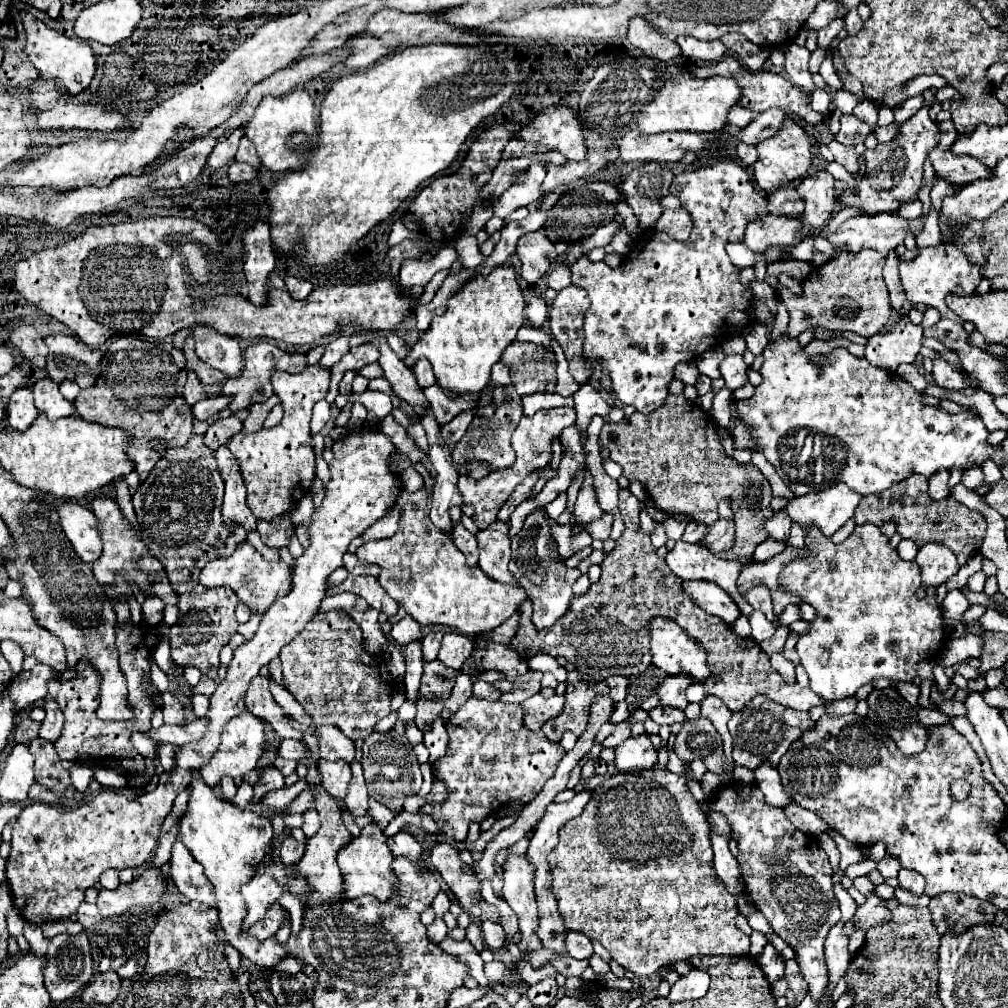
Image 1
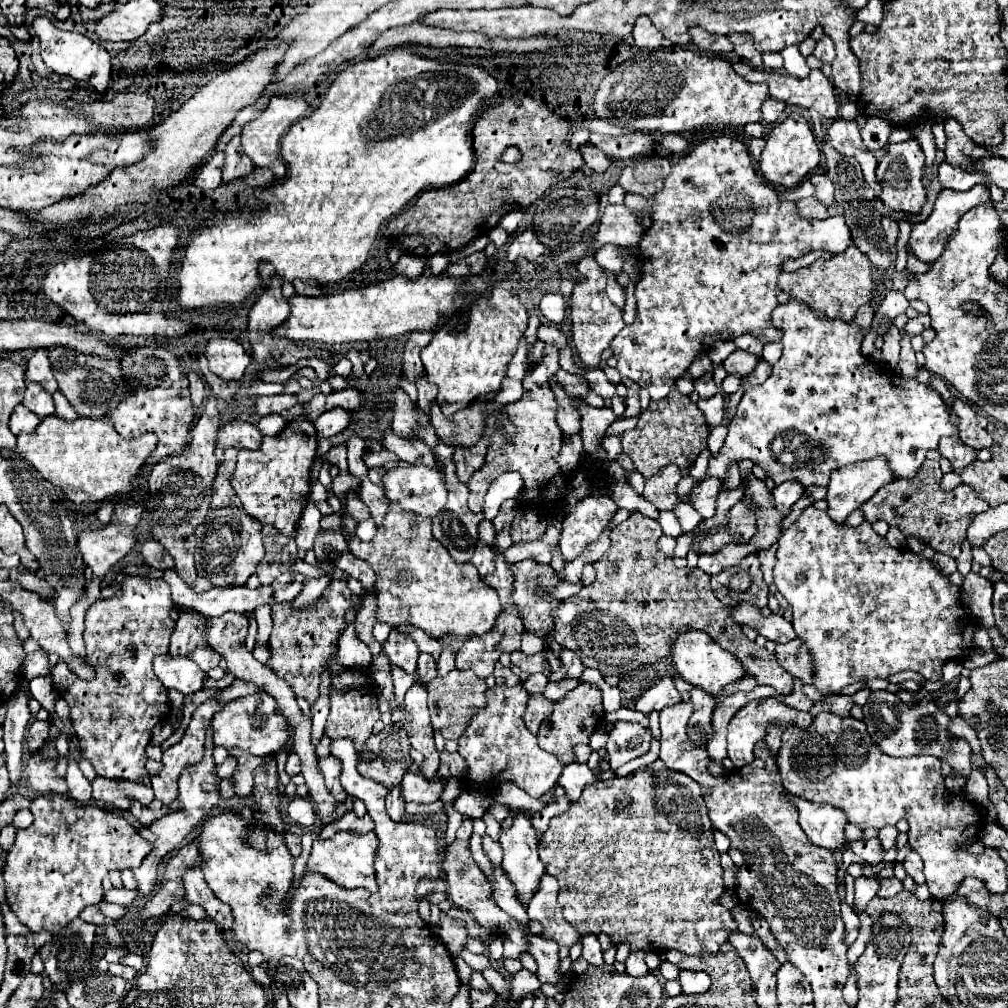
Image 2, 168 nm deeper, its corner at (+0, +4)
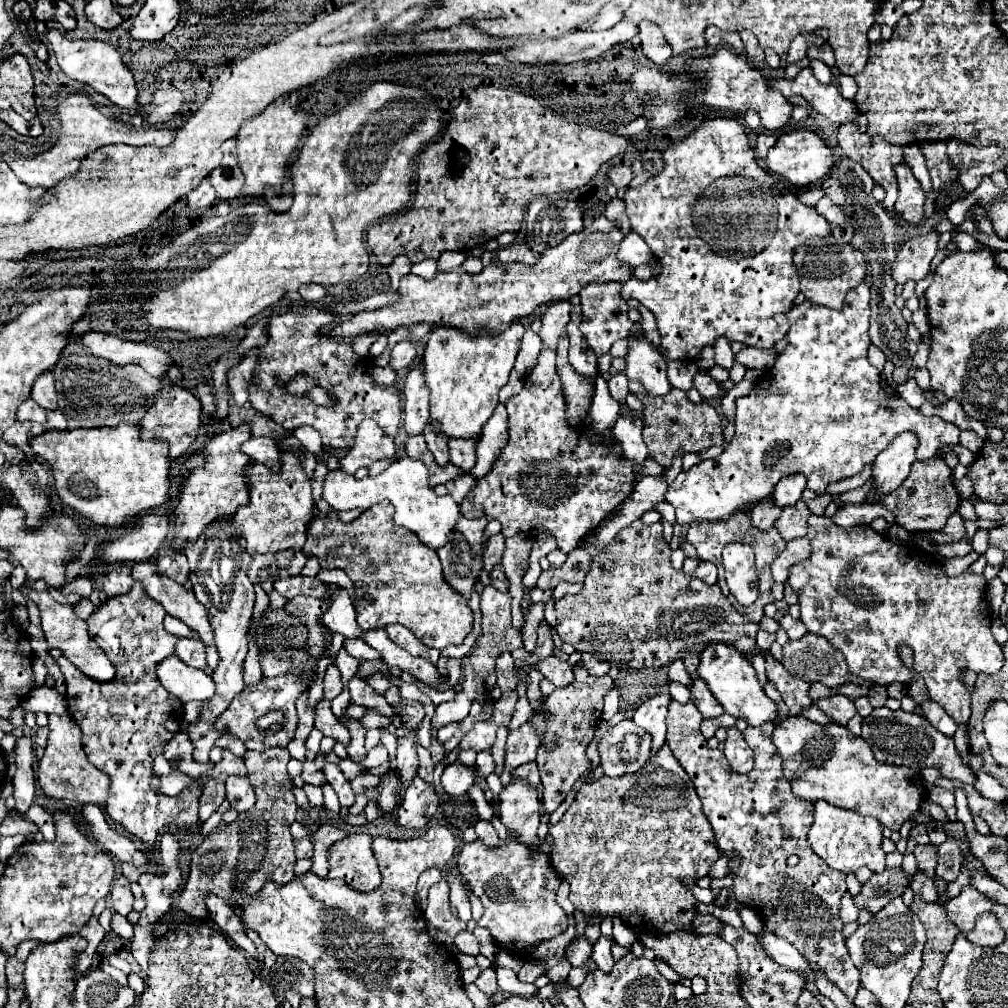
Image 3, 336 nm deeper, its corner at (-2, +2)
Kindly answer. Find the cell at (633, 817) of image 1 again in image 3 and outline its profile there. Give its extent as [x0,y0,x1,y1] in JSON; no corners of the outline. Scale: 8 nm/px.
[550,744,720,934]

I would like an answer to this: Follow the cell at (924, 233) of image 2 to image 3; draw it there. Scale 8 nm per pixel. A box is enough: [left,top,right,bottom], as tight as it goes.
[892,232,938,284]

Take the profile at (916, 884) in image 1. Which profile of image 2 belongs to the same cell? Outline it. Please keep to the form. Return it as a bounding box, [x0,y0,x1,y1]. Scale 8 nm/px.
[904,852,924,884]

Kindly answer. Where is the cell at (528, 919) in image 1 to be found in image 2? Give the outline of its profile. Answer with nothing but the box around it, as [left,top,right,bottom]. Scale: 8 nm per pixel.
[500,814,544,904]

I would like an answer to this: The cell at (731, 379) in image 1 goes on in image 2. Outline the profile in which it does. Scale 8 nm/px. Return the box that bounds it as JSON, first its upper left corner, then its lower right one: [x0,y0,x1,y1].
[722,348,758,376]

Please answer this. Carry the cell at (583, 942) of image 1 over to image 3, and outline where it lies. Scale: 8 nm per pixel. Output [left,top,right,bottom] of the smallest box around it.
[594,936,614,972]

